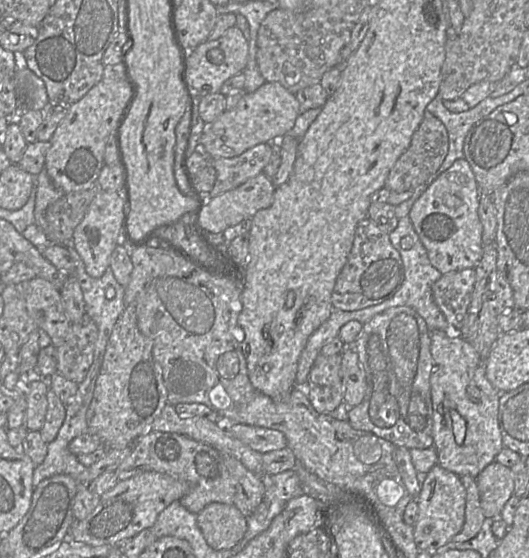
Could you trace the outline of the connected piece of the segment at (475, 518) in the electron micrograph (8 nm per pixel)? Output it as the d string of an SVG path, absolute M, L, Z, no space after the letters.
M470 475L459 477L466 490L465 519L460 532L452 538L453 542L465 542L474 538L485 520L476 478Z

